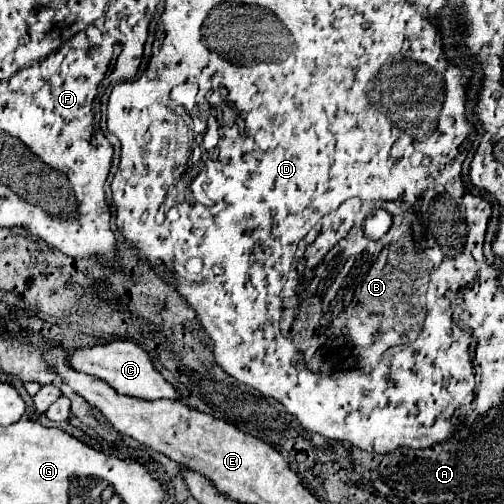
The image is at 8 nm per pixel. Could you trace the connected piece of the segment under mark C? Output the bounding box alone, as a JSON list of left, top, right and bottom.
[67,341,177,399]

